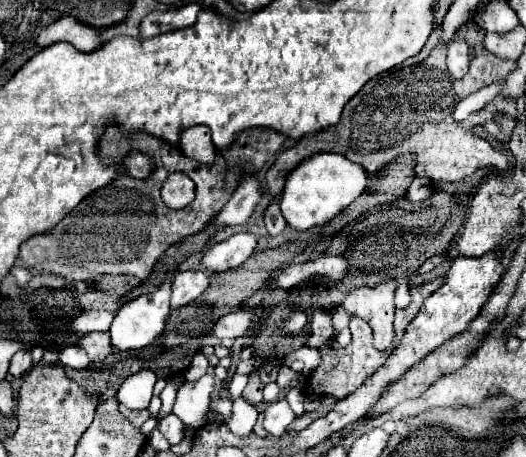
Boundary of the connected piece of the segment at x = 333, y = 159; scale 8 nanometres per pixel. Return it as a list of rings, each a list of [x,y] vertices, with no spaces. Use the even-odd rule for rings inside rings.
[[[317,154],[301,162],[289,176],[281,196],[281,212],[287,224],[295,230],[309,230],[323,226],[339,216],[355,198],[359,198],[369,184],[363,166],[343,158],[341,154]]]

